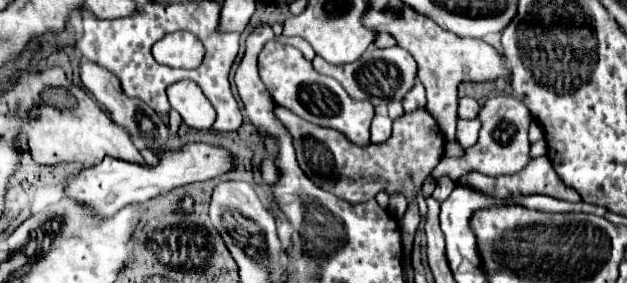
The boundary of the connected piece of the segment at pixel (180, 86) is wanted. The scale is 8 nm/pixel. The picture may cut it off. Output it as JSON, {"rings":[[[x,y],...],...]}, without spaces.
{"rings":[[[176,82],[168,88],[168,100],[176,112],[184,118],[184,122],[192,128],[212,128],[216,120],[216,110],[210,100],[202,94],[202,90],[188,82]]]}

